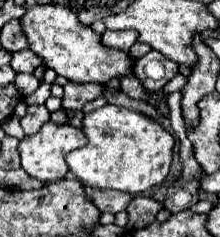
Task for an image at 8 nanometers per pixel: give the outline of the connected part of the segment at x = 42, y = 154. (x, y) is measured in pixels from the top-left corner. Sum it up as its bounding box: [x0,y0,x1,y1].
[19,121,85,183]

